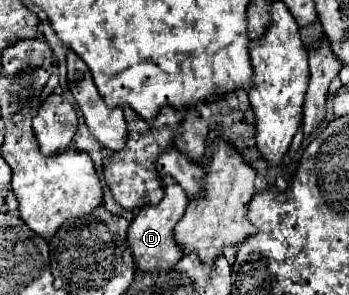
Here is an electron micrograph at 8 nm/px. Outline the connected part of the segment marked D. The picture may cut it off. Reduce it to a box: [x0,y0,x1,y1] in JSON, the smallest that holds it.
[126,178,188,274]

